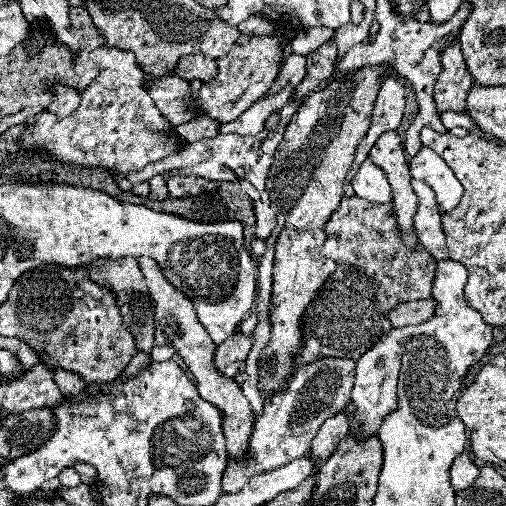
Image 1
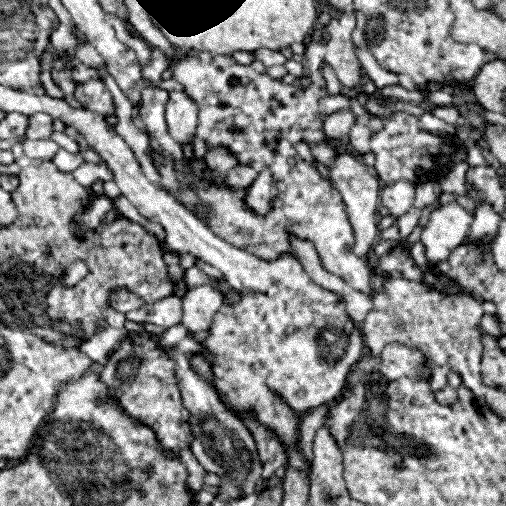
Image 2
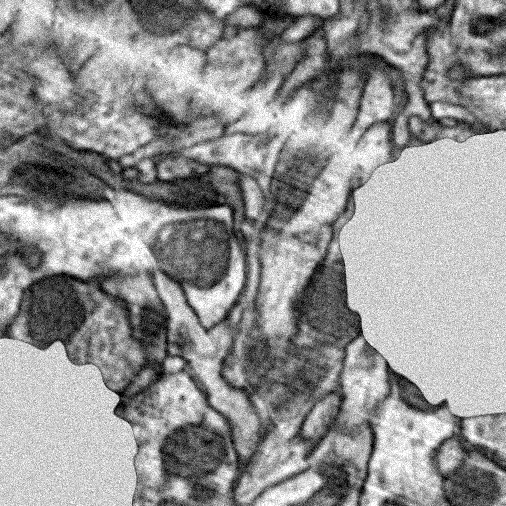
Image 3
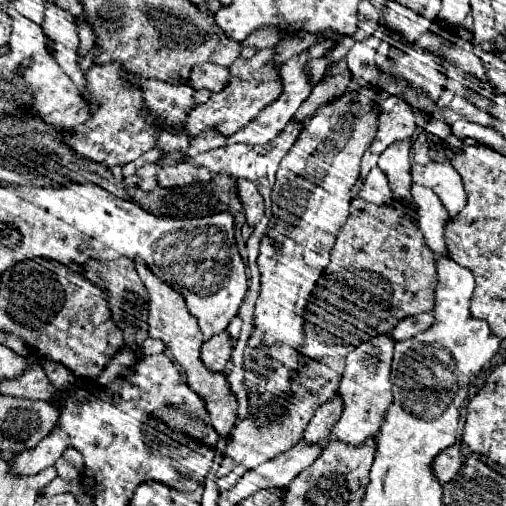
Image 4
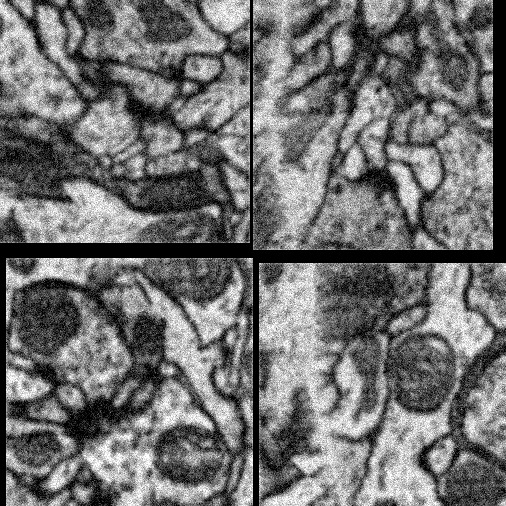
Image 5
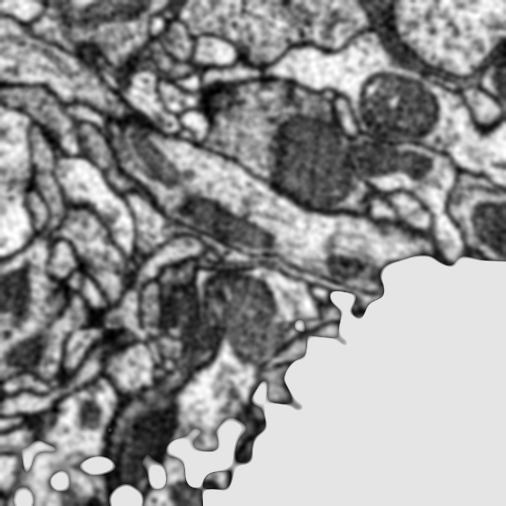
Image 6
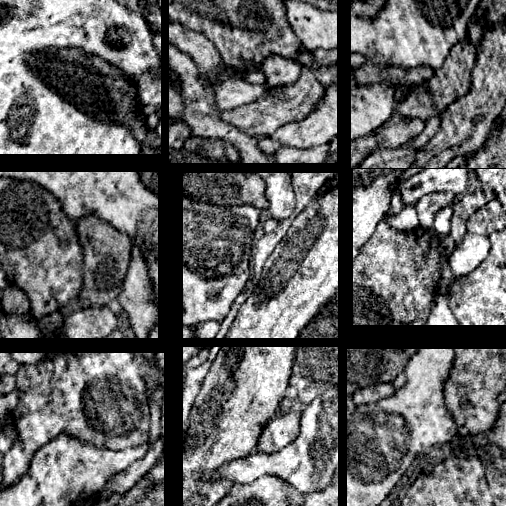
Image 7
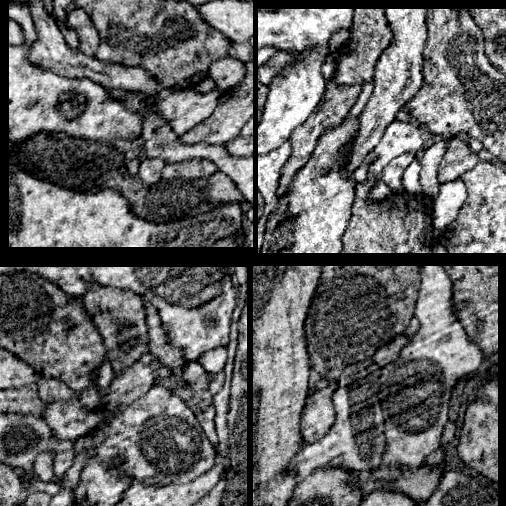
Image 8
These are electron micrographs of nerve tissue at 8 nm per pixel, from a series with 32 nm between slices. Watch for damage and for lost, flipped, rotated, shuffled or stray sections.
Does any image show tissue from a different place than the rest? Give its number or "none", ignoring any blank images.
2

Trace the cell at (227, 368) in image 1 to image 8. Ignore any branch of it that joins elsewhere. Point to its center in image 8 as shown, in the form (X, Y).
(196, 377)

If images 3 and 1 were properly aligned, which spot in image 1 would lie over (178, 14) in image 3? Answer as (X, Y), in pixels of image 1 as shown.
(190, 24)

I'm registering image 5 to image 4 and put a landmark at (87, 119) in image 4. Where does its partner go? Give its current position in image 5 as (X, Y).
(77, 110)

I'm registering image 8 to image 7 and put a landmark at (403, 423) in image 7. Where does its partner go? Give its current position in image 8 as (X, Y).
(433, 364)

